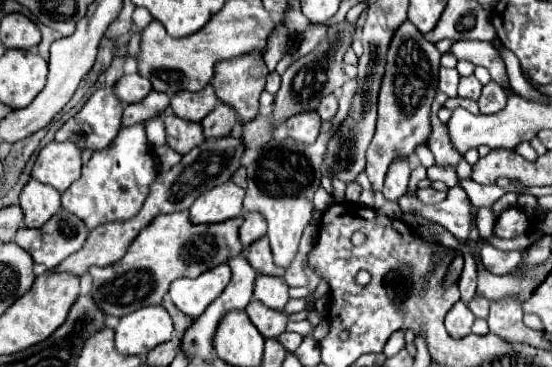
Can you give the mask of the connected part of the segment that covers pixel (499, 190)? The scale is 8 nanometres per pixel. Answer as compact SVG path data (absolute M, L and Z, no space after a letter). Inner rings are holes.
M463 179L459 185L465 189L465 193L469 195L471 203L473 203L475 207L479 207L479 209L481 209L481 207L491 207L491 205L493 205L497 199L501 199L505 193L523 194L521 189L517 189L517 187L513 187L513 185L509 185L509 187L479 185L479 183L471 181L471 179Z

